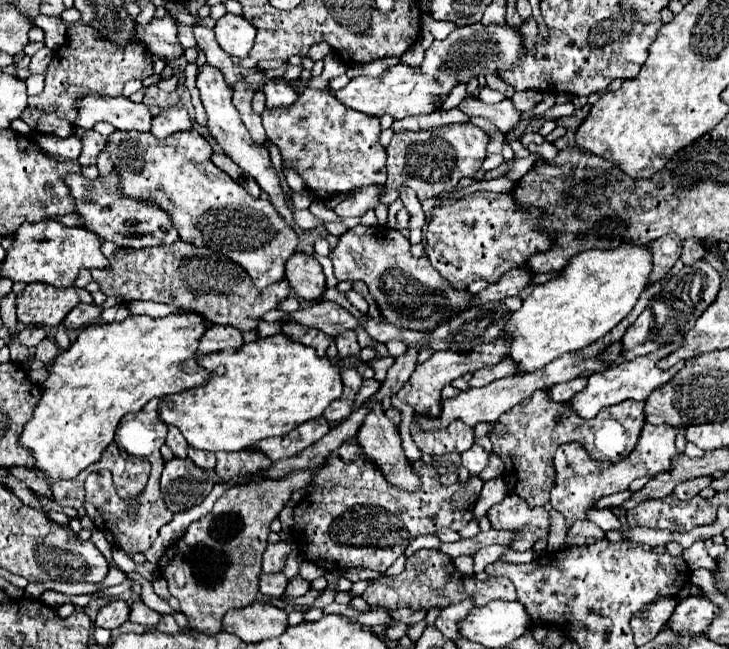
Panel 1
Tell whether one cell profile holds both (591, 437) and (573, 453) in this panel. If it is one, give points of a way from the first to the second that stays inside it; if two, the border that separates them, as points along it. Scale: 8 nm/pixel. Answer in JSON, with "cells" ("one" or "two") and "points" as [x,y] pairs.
{"cells":"two","points":[[555,484],[554,454],[562,444],[579,442],[582,446],[585,446],[589,457],[596,460],[619,462],[625,458]]}

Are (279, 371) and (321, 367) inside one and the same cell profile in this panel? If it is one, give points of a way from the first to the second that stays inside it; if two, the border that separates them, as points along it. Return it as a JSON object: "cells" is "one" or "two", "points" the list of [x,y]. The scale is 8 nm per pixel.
{"cells":"one","points":[[309,359]]}

